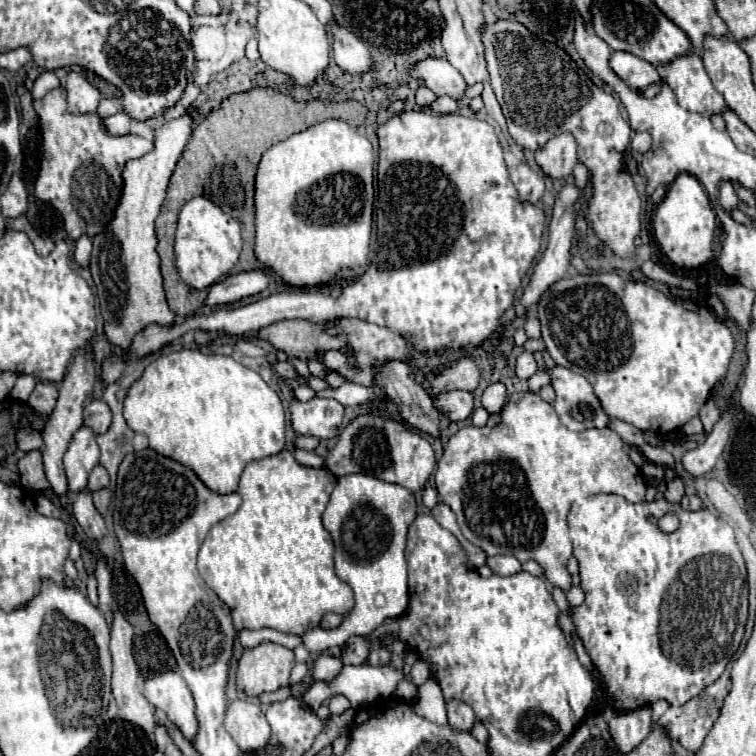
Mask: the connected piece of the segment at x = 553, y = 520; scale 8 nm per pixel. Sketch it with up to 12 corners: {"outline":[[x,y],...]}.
{"outline":[[534,392],[460,428],[436,490],[486,556],[570,588],[576,492],[646,500],[610,428]]}

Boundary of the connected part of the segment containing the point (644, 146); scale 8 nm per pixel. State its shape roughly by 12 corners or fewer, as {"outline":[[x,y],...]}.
{"outline":[[648,132],[632,136],[632,150],[644,154],[652,146]]}

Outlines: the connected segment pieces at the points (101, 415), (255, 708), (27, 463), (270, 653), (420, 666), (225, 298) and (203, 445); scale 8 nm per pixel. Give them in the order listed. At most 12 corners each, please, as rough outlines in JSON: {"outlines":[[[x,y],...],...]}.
{"outlines":[[[104,400],[84,406],[84,424],[104,434],[112,422],[112,410]],[[236,700],[224,726],[242,752],[270,742],[262,708]],[[40,450],[20,458],[20,482],[26,488],[48,490]],[[274,642],[244,650],[236,688],[248,696],[288,686],[294,652]],[[422,658],[416,660],[410,676],[422,686],[430,678],[430,666]],[[250,270],[216,282],[206,304],[232,304],[266,290],[268,270]],[[230,356],[148,364],[124,418],[218,494],[284,450],[284,408]]]}

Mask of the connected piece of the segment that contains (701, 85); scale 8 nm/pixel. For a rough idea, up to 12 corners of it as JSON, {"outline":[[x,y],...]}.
{"outline":[[698,54],[656,66],[680,106],[726,110]]}

